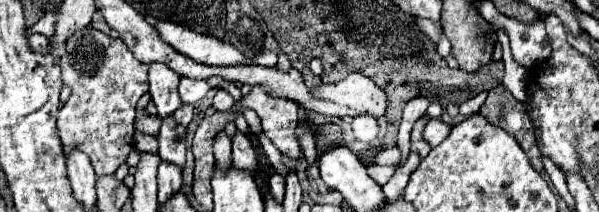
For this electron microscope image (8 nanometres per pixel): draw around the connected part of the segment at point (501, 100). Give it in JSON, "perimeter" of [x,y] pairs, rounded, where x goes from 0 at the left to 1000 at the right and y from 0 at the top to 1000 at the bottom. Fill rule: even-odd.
{"perimeter":[[[830,401],[826,420],[816,429],[816,448],[813,448],[800,533],[816,580],[823,580],[830,599],[840,599],[866,675],[873,675],[873,693],[876,693],[873,712],[880,722],[886,778],[896,788],[900,816],[913,816],[910,788],[907,788],[907,759],[903,759],[903,712],[900,712],[900,693],[893,684],[893,656],[890,656],[886,561],[883,561],[883,542],[876,561],[876,505],[840,401]]]}

